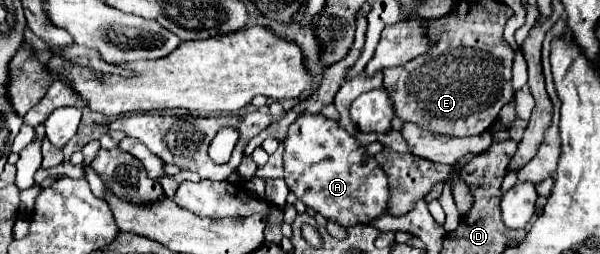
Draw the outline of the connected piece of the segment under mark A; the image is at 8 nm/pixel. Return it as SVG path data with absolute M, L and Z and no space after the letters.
M302 113L290 127L284 145L284 181L308 209L342 225L372 225L388 213L388 177L354 135L322 113Z

